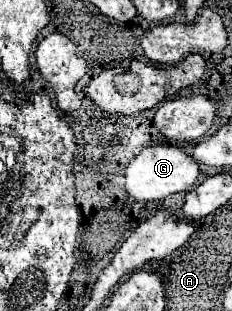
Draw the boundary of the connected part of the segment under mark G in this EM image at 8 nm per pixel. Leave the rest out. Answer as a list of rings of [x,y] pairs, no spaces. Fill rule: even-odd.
[[[169,144],[149,146],[149,148],[143,148],[135,156],[135,160],[129,164],[127,176],[125,176],[125,190],[127,190],[129,198],[137,200],[137,202],[163,200],[169,194],[185,192],[187,188],[191,188],[197,182],[199,174],[201,174],[199,164],[185,150],[181,150],[177,146],[169,146]]]

